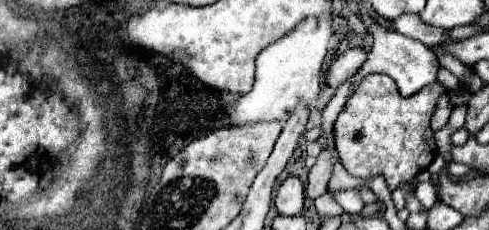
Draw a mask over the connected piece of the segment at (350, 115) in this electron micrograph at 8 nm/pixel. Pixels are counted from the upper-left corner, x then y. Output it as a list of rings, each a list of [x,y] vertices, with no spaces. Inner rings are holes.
[[[384,74],[364,76],[334,124],[336,150],[348,174],[362,180],[382,176],[388,188],[394,190],[400,182],[426,170],[436,156],[430,120],[440,94],[448,94],[446,88],[432,82],[410,98],[402,98],[392,78]]]

